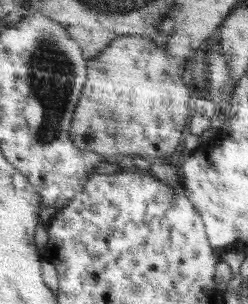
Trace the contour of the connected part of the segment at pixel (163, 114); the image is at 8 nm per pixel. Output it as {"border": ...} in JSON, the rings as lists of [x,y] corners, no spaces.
{"border":[[[128,35],[119,36],[111,41],[108,49],[104,49],[104,53],[100,53],[100,57],[94,57],[88,61],[88,79],[86,79],[86,85],[82,90],[79,97],[77,106],[73,111],[73,118],[71,121],[71,128],[69,129],[69,136],[71,142],[76,145],[80,150],[88,151],[92,153],[99,153],[100,155],[109,159],[119,159],[124,154],[136,154],[147,158],[164,157],[164,155],[173,155],[174,151],[177,151],[178,143],[182,139],[182,129],[186,127],[188,123],[188,109],[190,109],[190,97],[188,97],[188,88],[184,85],[184,81],[180,79],[178,75],[178,64],[181,60],[171,58],[170,55],[166,55],[164,48],[160,48],[155,44],[152,37],[146,35]]]}

